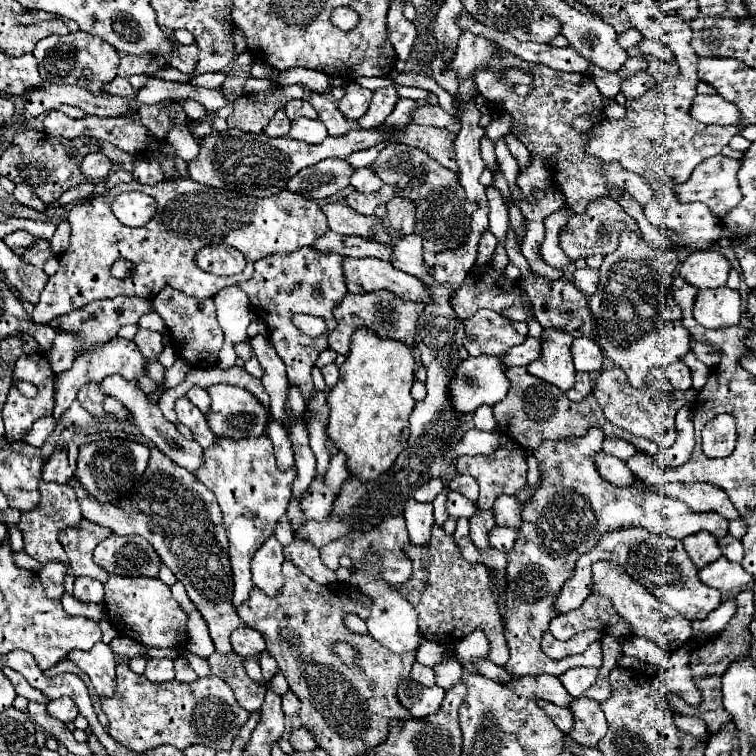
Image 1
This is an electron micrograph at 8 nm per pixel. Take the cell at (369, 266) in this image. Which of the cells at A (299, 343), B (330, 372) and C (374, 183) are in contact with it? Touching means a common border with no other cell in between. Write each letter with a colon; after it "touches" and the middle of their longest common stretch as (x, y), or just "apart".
A: touches (344, 275)
B: apart
C: apart

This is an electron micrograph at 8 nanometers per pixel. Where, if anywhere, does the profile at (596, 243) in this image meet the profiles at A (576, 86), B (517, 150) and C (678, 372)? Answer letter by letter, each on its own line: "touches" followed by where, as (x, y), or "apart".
A: touches (589, 203)
B: apart
C: apart

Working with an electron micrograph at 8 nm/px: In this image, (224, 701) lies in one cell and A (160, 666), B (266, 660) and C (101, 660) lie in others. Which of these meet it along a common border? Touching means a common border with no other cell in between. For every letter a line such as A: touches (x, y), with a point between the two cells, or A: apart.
A: touches (156, 682)
B: apart
C: touches (115, 681)

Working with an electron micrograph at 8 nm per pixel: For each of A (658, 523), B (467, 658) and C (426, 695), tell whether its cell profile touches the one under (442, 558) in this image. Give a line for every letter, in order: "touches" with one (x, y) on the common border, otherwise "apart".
A: touches (506, 641)
B: touches (483, 632)
C: apart

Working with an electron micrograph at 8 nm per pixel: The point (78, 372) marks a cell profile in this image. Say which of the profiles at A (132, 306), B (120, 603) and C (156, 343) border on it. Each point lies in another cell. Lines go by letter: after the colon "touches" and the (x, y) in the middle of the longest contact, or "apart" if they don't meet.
A: touches (99, 342)
B: apart
C: touches (139, 349)

